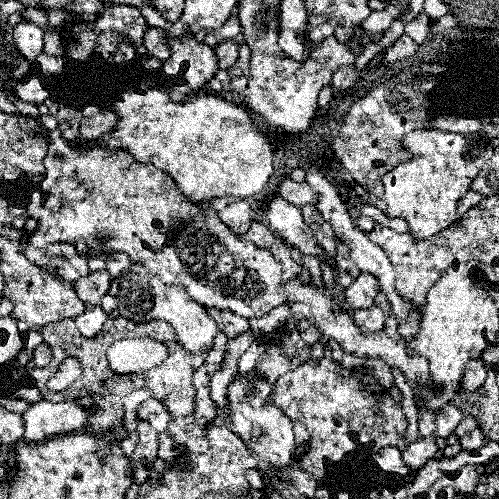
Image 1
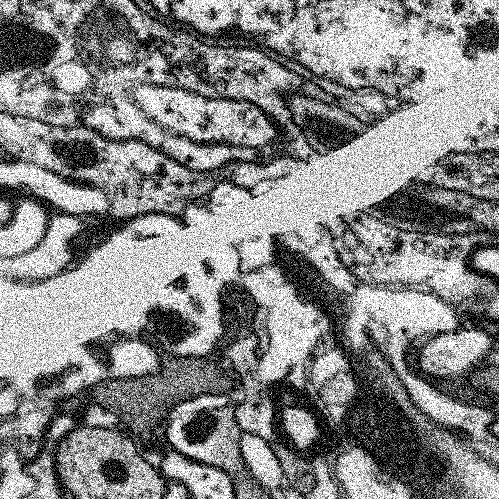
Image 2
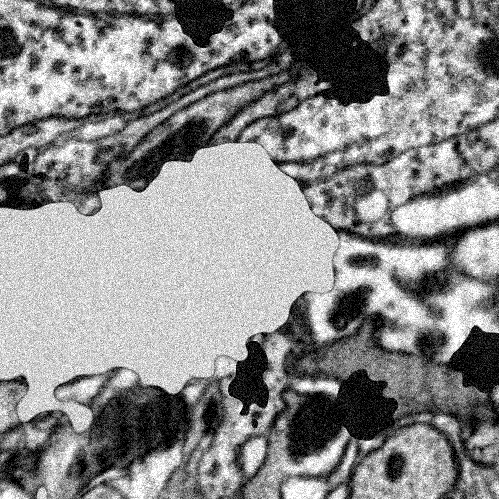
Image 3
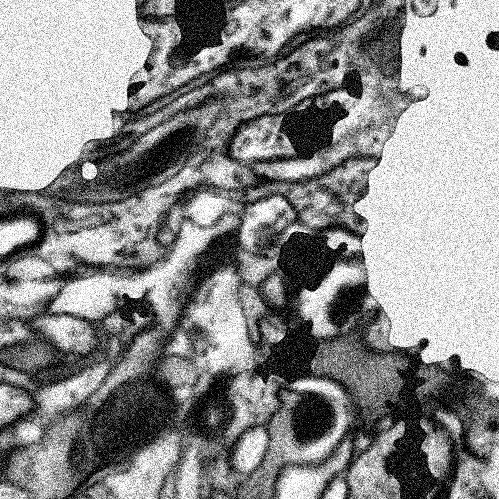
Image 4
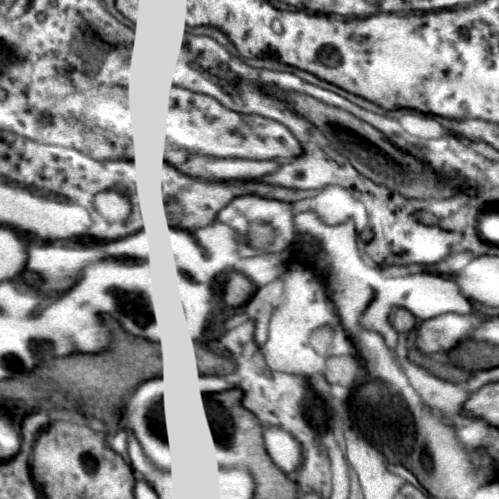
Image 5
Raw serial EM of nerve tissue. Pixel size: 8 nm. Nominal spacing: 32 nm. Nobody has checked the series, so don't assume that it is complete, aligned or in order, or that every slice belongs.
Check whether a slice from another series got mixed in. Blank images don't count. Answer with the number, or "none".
1

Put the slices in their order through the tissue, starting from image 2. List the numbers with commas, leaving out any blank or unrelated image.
2, 4, 5, 3

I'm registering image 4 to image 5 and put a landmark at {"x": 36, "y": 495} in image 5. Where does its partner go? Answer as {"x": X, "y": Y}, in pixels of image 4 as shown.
{"x": 449, "y": 494}

